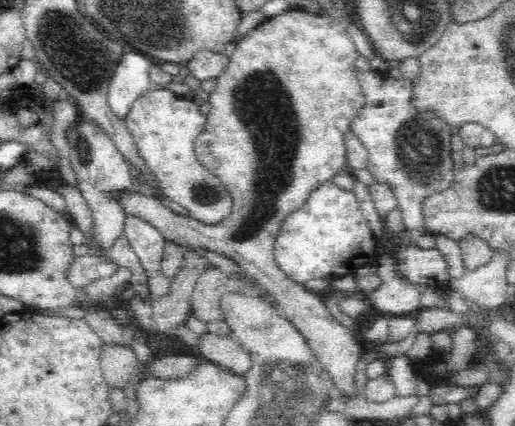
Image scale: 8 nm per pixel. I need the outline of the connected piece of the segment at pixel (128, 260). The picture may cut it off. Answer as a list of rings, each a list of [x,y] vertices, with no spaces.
[[[126,236],[118,238],[118,240],[114,242],[114,246],[108,250],[108,254],[110,254],[110,260],[116,262],[118,266],[130,268],[130,272],[132,272],[130,284],[132,284],[134,292],[136,292],[138,296],[142,296],[142,298],[150,298],[150,300],[152,300],[152,296],[150,296],[150,286],[148,286],[148,274],[144,272],[142,262],[140,262],[140,256],[134,252],[132,244],[128,242],[128,238],[126,238]]]

